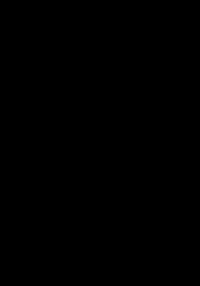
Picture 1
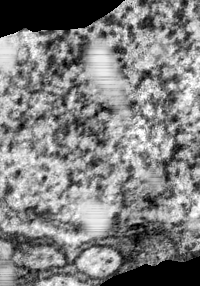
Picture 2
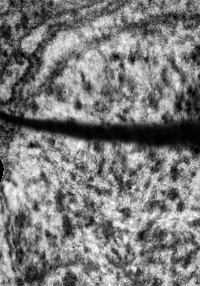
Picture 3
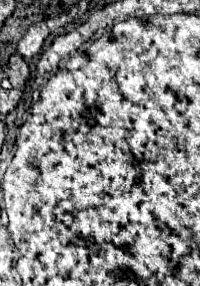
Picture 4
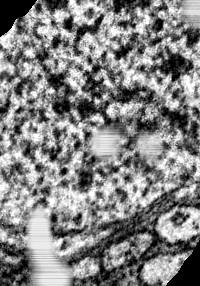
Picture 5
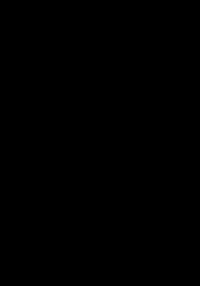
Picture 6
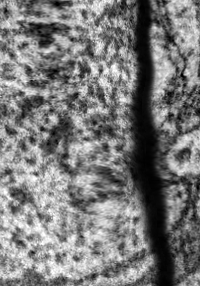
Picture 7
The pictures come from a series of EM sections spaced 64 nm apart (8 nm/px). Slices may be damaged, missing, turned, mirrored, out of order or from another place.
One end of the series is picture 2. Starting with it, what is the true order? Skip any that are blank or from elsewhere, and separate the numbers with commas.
2, 3, 7, 5, 4

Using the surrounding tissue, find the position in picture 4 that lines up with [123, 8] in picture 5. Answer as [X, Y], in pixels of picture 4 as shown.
[169, 261]

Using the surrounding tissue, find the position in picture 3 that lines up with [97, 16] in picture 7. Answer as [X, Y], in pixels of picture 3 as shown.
[132, 260]

